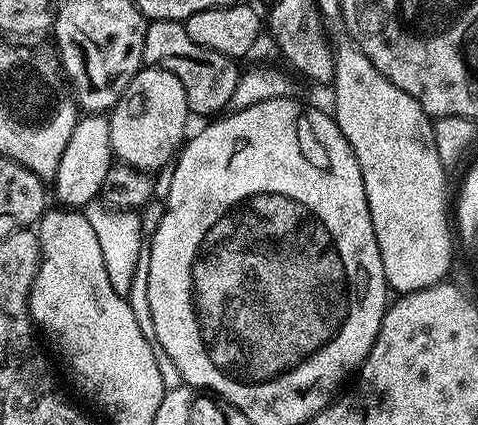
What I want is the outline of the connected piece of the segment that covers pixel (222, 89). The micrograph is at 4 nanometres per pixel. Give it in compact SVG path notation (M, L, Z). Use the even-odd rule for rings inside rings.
M174 20L149 21L144 45L144 66L157 66L166 72L174 72L174 76L178 76L186 88L188 109L193 115L216 116L227 111L228 101L230 96L234 96L242 73L241 67L236 67L239 65L233 59L194 44L184 24Z

